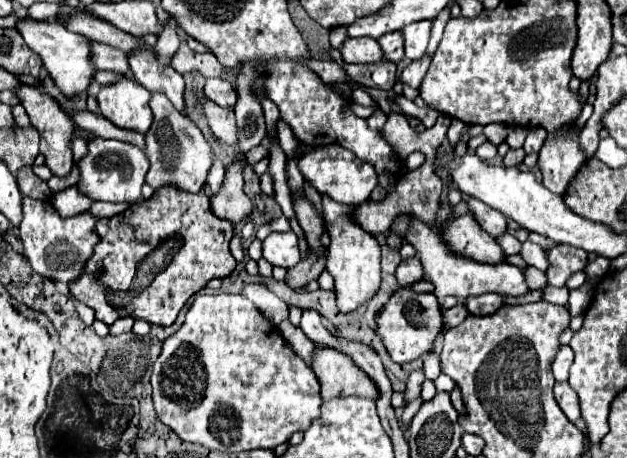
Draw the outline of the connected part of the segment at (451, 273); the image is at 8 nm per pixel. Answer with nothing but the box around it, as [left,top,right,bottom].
[404,217,528,299]

